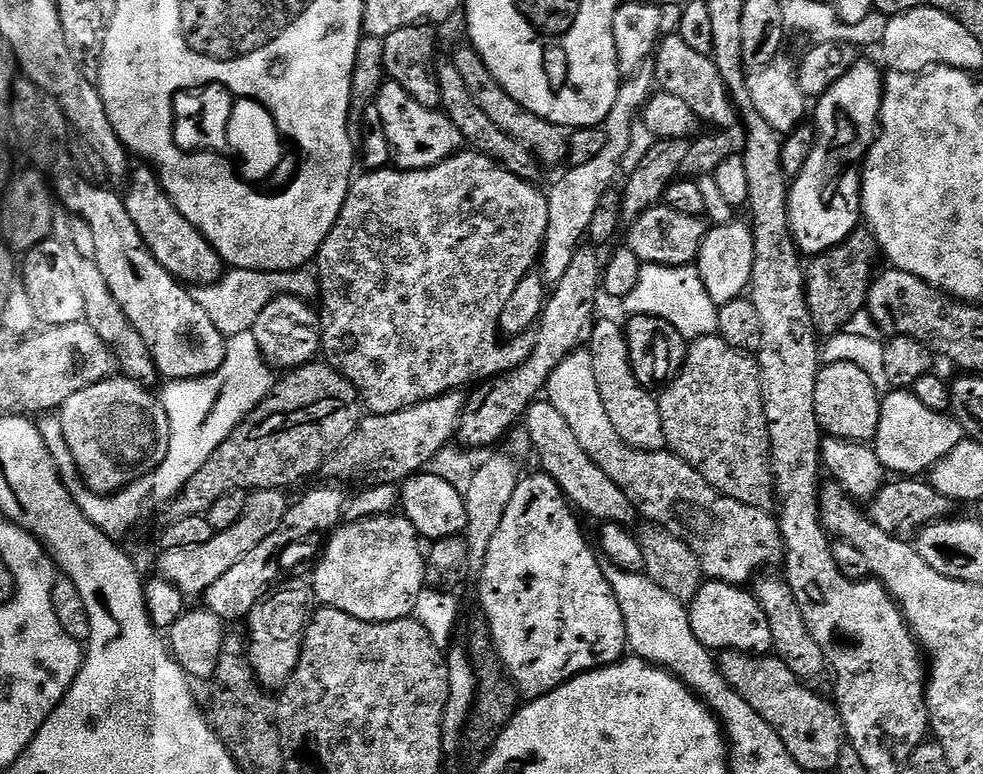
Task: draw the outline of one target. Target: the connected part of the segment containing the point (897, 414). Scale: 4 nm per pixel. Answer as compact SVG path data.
M892 390L880 401L880 421L876 431L874 447L882 466L892 474L904 478L916 478L931 473L932 467L954 446L966 439L964 428L955 416L948 412L930 410L910 390Z

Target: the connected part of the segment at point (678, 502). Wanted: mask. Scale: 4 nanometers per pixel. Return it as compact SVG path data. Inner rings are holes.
M591 351L571 352L562 362L562 366L558 366L554 374L550 374L546 400L554 406L554 410L558 410L558 414L562 414L562 418L566 418L570 430L574 430L578 442L582 445L582 450L586 450L586 454L590 454L590 458L594 458L594 462L598 462L598 466L606 470L609 478L614 478L614 482L622 486L626 498L630 498L637 513L645 521L657 524L675 538L680 538L697 555L703 575L708 580L721 580L727 584L744 586L757 575L758 570L767 569L764 568L767 564L781 563L784 555L784 539L780 536L777 517L771 511L746 506L742 502L734 502L732 498L726 498L717 488L711 488L706 478L698 474L698 470L694 470L673 452L667 450L643 452L637 448L631 448L629 444L622 442L622 438L618 438L618 430L614 430L614 422L610 422L610 414L606 414L600 387L594 378Z

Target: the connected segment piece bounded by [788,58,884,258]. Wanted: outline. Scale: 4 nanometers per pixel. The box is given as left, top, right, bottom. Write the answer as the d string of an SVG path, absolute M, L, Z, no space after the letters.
M860 58L850 71L842 74L838 82L834 82L834 86L830 86L830 90L826 90L824 96L815 101L816 141L806 158L806 166L802 166L802 170L791 181L788 190L788 220L792 238L805 257L820 256L826 250L838 246L851 232L857 231L861 223L860 174L864 157L868 155L868 148L878 135L883 97L882 72L879 72L870 61Z

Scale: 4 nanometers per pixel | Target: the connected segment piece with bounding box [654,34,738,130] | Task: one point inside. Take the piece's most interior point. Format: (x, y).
(680, 70)

